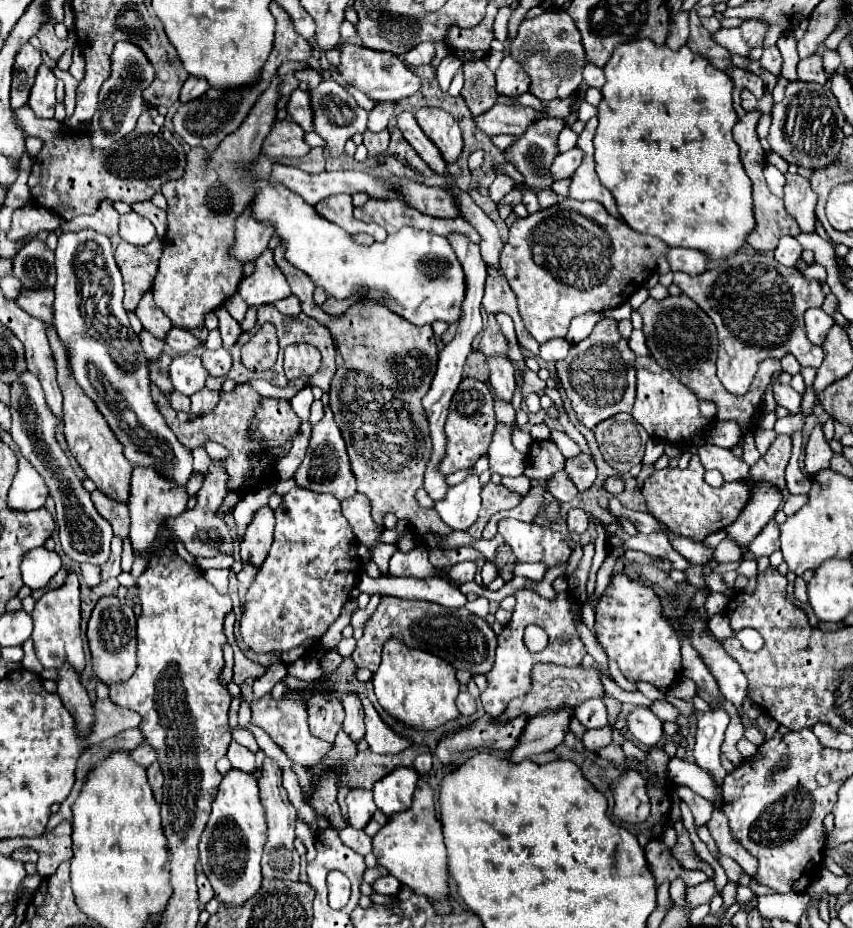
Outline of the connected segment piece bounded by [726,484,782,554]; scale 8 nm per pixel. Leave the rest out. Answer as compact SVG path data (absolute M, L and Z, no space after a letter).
M754 484L754 494L742 514L726 528L730 540L738 544L742 554L746 552L746 544L762 532L762 528L774 518L778 506L782 504L782 494L770 484Z

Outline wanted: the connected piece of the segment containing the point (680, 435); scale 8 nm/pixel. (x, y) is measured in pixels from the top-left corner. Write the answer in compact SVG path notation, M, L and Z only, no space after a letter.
M636 356L636 374L638 374L638 392L632 408L632 416L644 430L658 440L666 440L672 444L692 442L696 436L704 436L714 418L704 418L700 414L700 400L678 382L666 368L660 368L652 356Z

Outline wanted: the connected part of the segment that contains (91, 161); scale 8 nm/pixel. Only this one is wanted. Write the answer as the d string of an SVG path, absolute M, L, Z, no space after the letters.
M142 112L134 132L114 144L112 148L98 152L90 146L88 136L68 136L62 140L50 140L34 158L32 174L28 180L32 198L60 214L64 220L72 220L80 214L94 214L102 200L122 200L126 204L150 200L160 186L168 180L178 180L186 168L186 152L178 138L168 128L158 128L150 112Z

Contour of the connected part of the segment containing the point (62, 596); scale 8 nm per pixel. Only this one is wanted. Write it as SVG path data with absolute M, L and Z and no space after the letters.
M70 568L62 588L46 592L34 606L34 650L44 668L60 668L62 662L70 662L78 672L84 668L84 650L80 640L80 584L78 574Z

